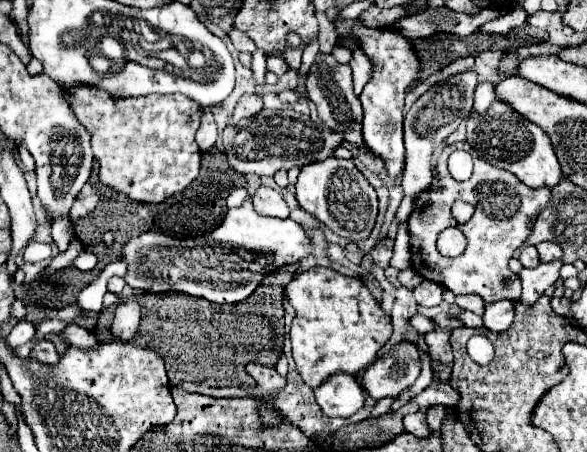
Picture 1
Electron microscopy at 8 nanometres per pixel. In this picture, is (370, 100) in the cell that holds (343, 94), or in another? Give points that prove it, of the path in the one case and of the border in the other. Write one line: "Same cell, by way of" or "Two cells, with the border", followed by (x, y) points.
Two cells, with the border (359, 97), (362, 106), (361, 132), (364, 146)

